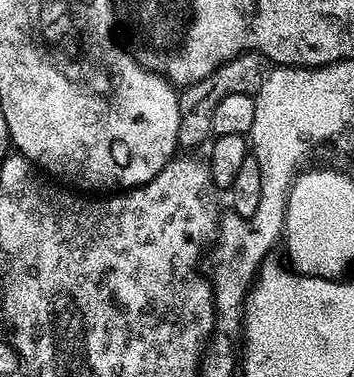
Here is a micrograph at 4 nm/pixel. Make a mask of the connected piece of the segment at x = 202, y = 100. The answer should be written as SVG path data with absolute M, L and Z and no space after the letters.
M246 51L223 63L218 69L213 69L211 75L199 79L194 85L184 86L177 99L179 103L178 146L185 151L193 151L189 149L197 149L201 144L204 146L213 133L211 115L215 115L215 107L219 107L219 103L222 99L227 99L227 95L255 95L270 68L270 62L266 61L262 53Z

